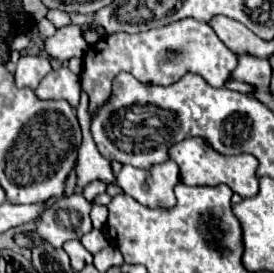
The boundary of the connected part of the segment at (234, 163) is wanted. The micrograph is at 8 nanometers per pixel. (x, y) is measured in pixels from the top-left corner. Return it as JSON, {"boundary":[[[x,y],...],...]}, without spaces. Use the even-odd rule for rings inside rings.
{"boundary":[[[186,138],[170,148],[170,160],[174,160],[180,166],[180,174],[182,174],[180,180],[188,186],[226,184],[232,188],[232,192],[240,194],[242,198],[250,198],[258,192],[258,178],[256,178],[258,160],[252,154],[224,156],[218,154],[204,138]]]}

